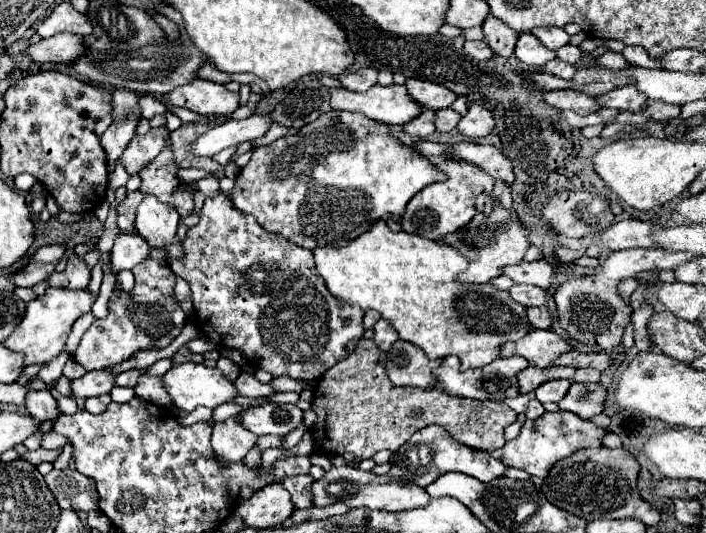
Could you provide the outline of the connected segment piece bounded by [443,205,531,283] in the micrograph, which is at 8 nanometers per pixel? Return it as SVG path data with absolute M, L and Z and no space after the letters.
M497 205L489 215L479 213L475 215L475 219L471 219L469 225L461 227L451 235L445 235L443 243L455 247L461 255L465 255L471 261L469 269L457 277L461 283L489 283L491 279L503 275L503 267L517 265L523 261L523 255L531 245L527 235L529 231L523 225L523 221L515 217L513 211Z

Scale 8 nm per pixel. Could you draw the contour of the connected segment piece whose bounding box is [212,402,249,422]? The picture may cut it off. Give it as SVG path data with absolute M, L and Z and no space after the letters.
M233 402L224 403L213 410L212 419L214 422L224 421L230 416L234 416L237 413L247 410L248 406L241 406Z

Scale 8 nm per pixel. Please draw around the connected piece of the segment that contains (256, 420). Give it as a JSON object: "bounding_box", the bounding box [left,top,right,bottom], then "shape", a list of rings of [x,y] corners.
{"bounding_box":[239,403,303,435],"shape":[[[265,403],[239,413],[241,423],[255,435],[287,435],[303,423],[303,411],[297,405]]]}

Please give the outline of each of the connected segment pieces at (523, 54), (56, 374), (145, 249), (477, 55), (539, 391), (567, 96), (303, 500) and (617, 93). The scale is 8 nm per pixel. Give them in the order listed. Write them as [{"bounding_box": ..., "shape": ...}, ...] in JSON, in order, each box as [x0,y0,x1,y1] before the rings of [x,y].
[{"bounding_box":[515,33,557,67],"shape":[[[521,33],[519,35],[519,41],[515,45],[515,55],[517,55],[519,61],[523,61],[531,67],[543,67],[547,61],[557,57],[555,51],[541,45],[539,39],[535,39],[535,35],[531,35],[531,33]]]},{"bounding_box":[37,351,69,388],"shape":[[[63,351],[55,359],[46,363],[40,369],[37,376],[44,381],[48,388],[54,387],[56,381],[63,375],[63,368],[69,358],[69,353]]]},{"bounding_box":[108,233,149,306],"shape":[[[119,233],[119,237],[115,239],[113,251],[111,251],[111,264],[113,275],[116,278],[116,286],[109,299],[108,306],[117,299],[121,285],[117,280],[117,273],[121,269],[133,269],[137,263],[143,263],[149,257],[149,245],[145,239],[141,239],[139,235],[125,235]]]},{"bounding_box":[465,41,493,59],"shape":[[[467,41],[465,43],[465,51],[473,57],[473,59],[489,59],[493,55],[491,47],[485,41]]]},{"bounding_box":[535,379,571,403],"shape":[[[567,379],[545,381],[543,385],[539,385],[539,387],[535,389],[535,395],[537,395],[537,399],[539,399],[541,403],[547,403],[547,401],[555,401],[555,403],[557,403],[559,399],[563,399],[563,395],[567,393],[569,385],[571,385],[571,381],[567,381]]]},{"bounding_box":[545,89,599,115],"shape":[[[561,89],[561,91],[547,91],[545,101],[555,107],[555,109],[569,109],[579,115],[587,115],[593,111],[599,111],[599,103],[595,103],[597,97],[591,97],[583,91],[573,91],[573,89]]]},{"bounding_box":[283,475,313,509],"shape":[[[297,475],[297,477],[287,477],[283,479],[283,487],[291,493],[291,499],[297,509],[307,509],[313,505],[313,495],[311,495],[311,485],[313,485],[311,475]]]},{"bounding_box":[599,85,647,111],"shape":[[[625,85],[625,87],[613,89],[605,95],[601,95],[599,103],[603,107],[613,107],[619,111],[639,111],[647,105],[647,99],[643,99],[643,95],[639,95],[639,91],[635,91],[635,87]]]}]

